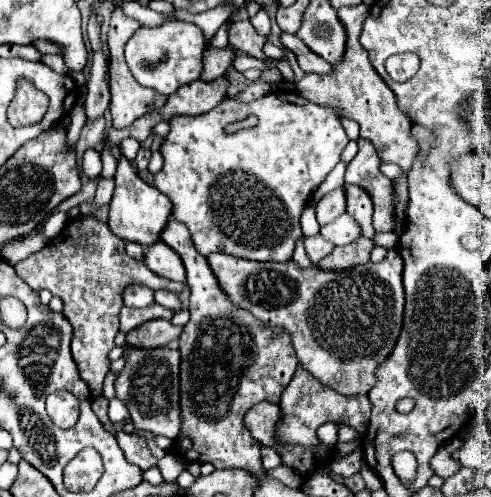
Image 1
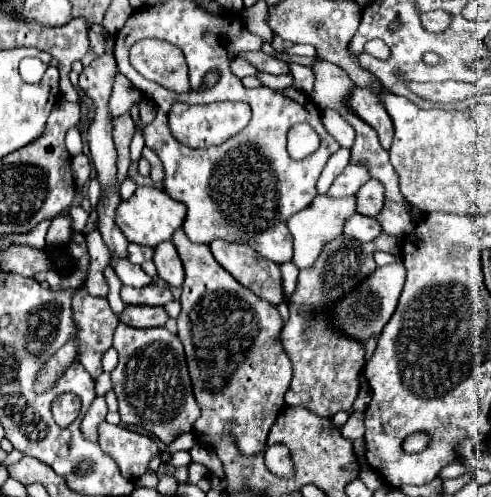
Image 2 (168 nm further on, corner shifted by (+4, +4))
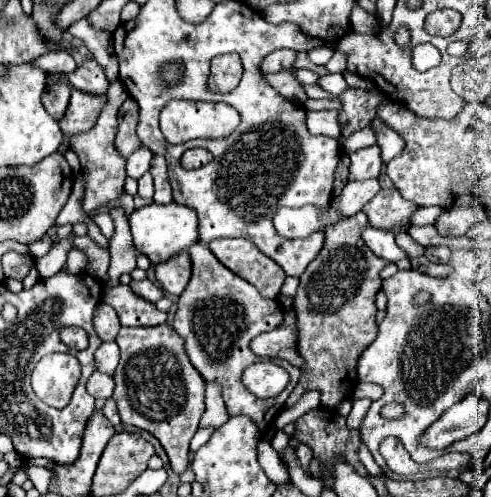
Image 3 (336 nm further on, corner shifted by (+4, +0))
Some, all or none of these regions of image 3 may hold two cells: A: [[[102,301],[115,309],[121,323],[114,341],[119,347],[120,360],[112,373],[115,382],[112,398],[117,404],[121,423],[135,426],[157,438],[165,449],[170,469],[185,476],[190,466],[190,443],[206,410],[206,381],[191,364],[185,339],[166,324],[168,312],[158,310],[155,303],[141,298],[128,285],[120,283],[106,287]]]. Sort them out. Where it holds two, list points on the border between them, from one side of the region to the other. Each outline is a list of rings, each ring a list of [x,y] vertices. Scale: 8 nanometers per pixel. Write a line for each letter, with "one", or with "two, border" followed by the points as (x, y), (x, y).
A: two, border (165, 324), (143, 326), (121, 327)

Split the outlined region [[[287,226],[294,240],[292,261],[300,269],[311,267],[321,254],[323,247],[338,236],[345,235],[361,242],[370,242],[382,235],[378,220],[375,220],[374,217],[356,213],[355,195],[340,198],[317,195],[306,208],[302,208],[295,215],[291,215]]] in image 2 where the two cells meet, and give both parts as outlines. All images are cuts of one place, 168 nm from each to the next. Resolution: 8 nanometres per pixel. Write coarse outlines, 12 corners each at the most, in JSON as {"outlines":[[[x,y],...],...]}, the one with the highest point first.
{"outlines":[[[317,195],[291,215],[292,261],[311,267],[356,215],[354,196]],[[356,213],[342,235],[370,242],[382,235],[379,221]]]}

